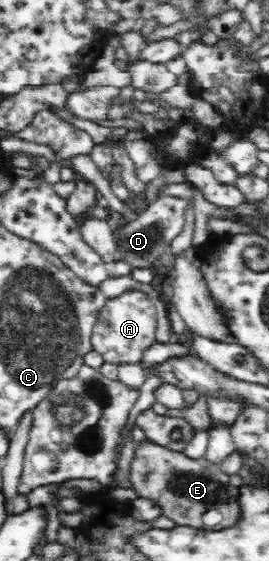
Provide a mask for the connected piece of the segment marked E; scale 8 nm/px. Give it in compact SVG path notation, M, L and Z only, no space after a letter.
M151 442L137 450L129 475L135 490L157 504L165 517L175 521L178 526L211 532L233 529L242 520L242 507L239 505L241 491L239 487L231 485L229 477L221 471L220 464L213 464L205 458L189 459L187 455Z

